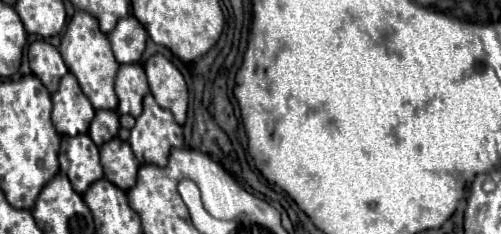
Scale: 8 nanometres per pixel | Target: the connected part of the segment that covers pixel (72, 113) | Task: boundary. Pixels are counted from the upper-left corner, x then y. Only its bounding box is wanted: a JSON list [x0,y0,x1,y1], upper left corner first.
[52,72,94,136]

